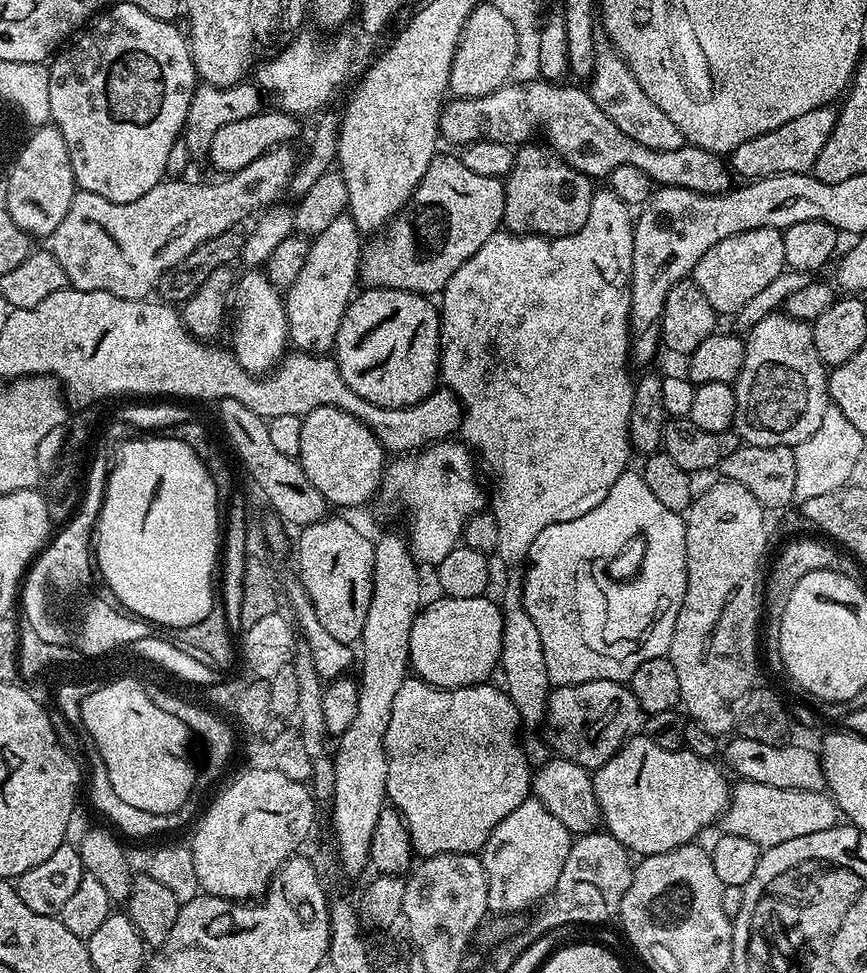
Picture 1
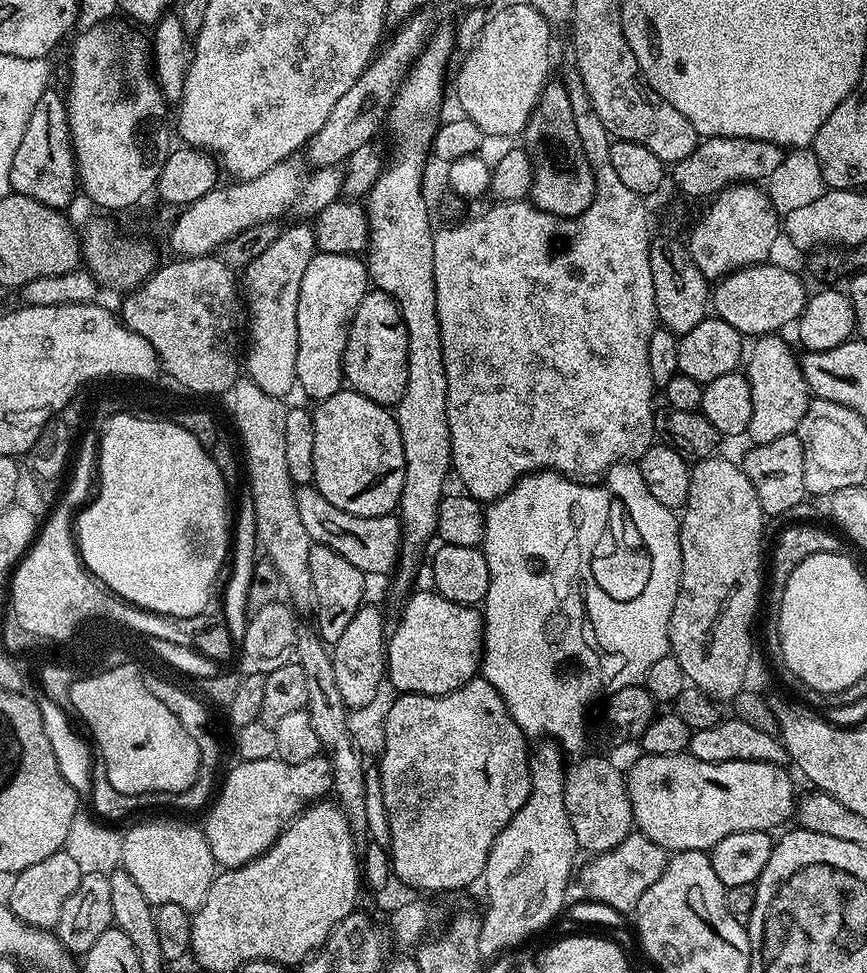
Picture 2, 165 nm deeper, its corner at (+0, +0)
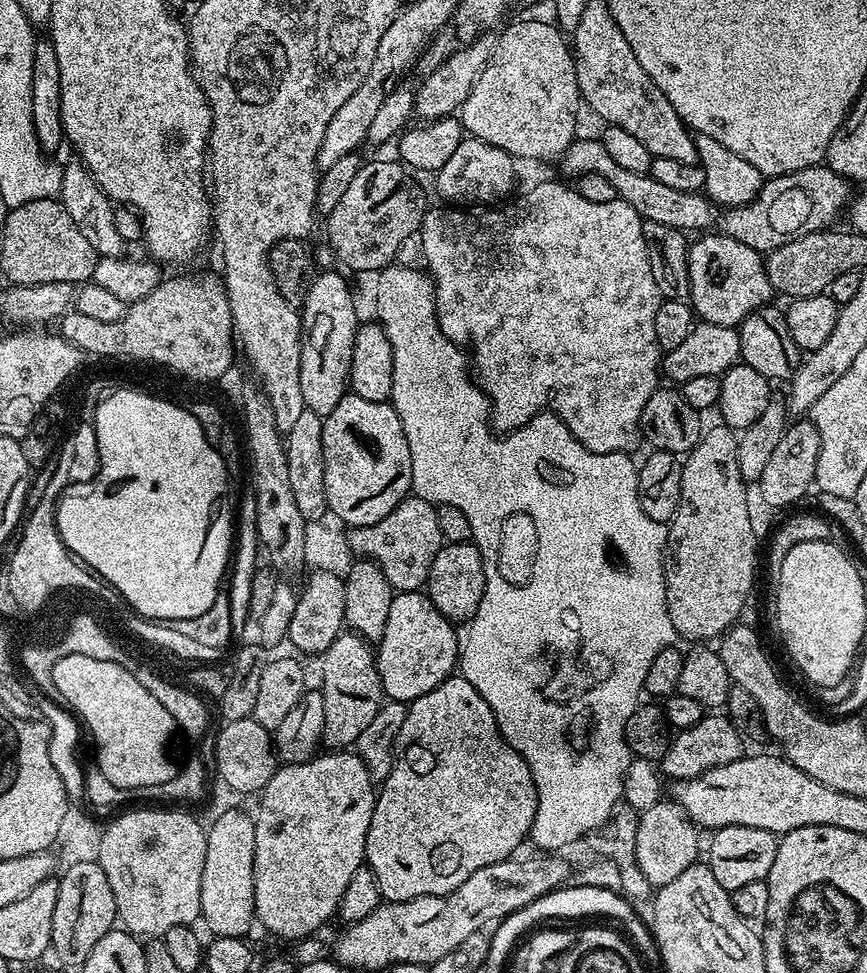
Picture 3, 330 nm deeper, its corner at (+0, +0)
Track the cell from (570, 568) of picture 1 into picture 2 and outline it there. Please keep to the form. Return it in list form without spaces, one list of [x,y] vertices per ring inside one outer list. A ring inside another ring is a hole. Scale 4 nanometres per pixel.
[[[625,462],[609,468],[607,480],[608,485],[603,488],[600,482],[581,482],[558,472],[531,472],[518,480],[505,496],[491,501],[484,513],[482,551],[486,566],[490,566],[490,586],[482,605],[482,679],[498,690],[502,702],[506,702],[514,722],[523,730],[525,737],[555,740],[568,754],[585,751],[588,707],[595,700],[603,701],[618,690],[639,685],[650,666],[654,666],[658,658],[669,655],[670,614],[680,589],[682,550],[677,513],[662,506],[662,502],[646,490],[646,482],[642,482],[642,474],[635,463]],[[621,516],[622,520],[640,520],[644,534],[652,528],[652,554],[656,554],[654,568],[664,570],[666,576],[666,606],[650,610],[650,616],[638,616],[636,620],[608,620],[604,594],[596,584],[592,584],[588,564],[584,564],[586,556],[592,556],[592,546],[602,532],[604,520]],[[518,552],[524,552],[526,558],[518,558]]]

